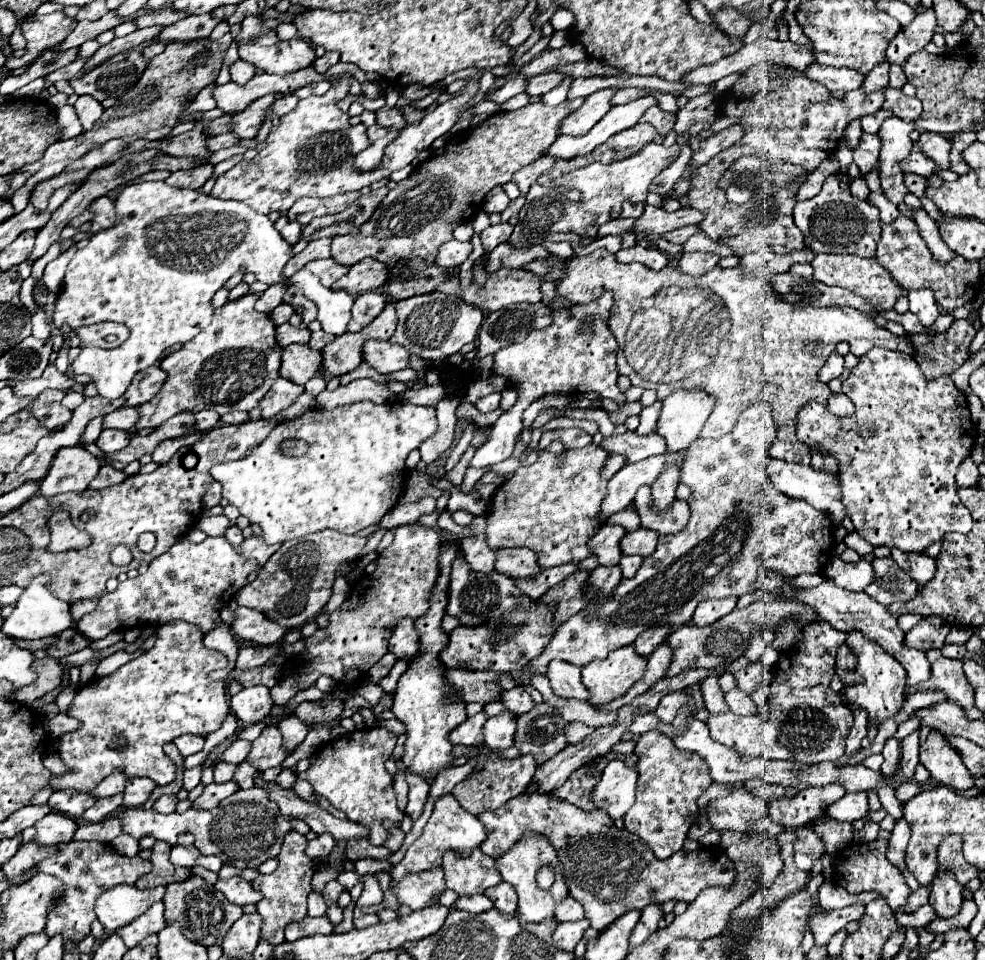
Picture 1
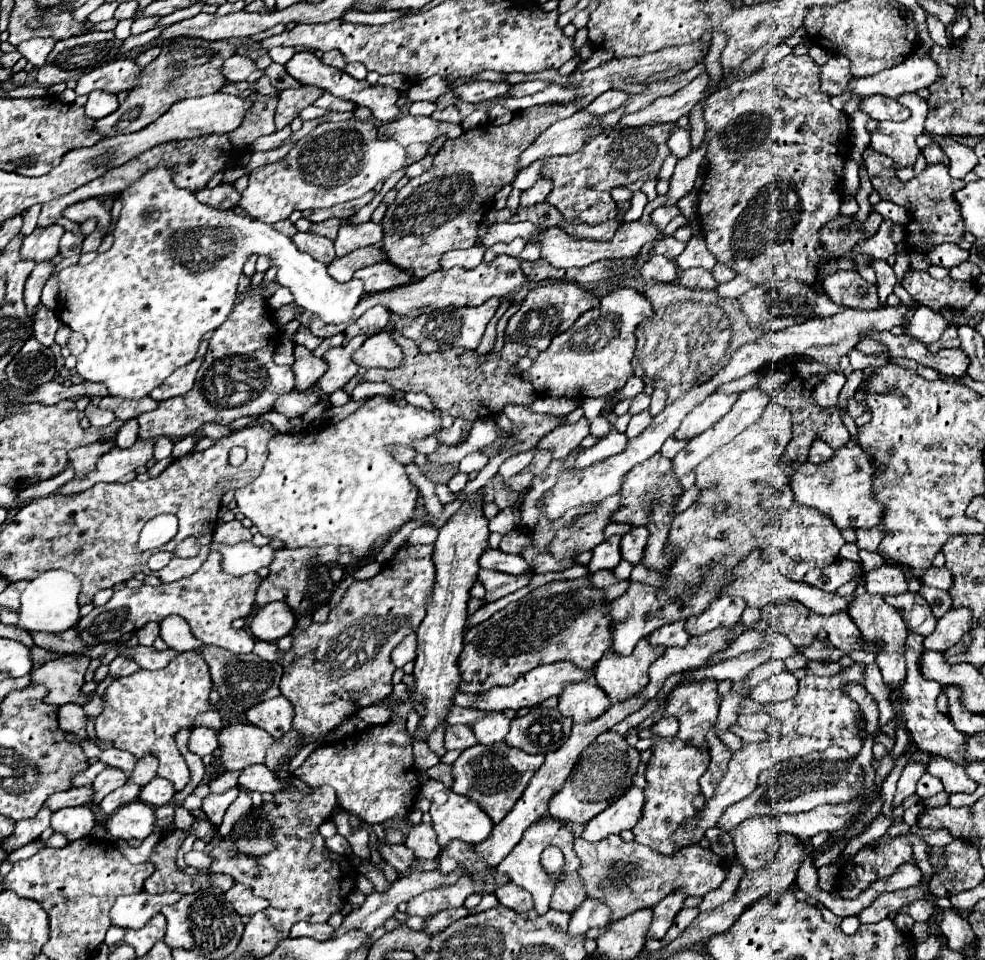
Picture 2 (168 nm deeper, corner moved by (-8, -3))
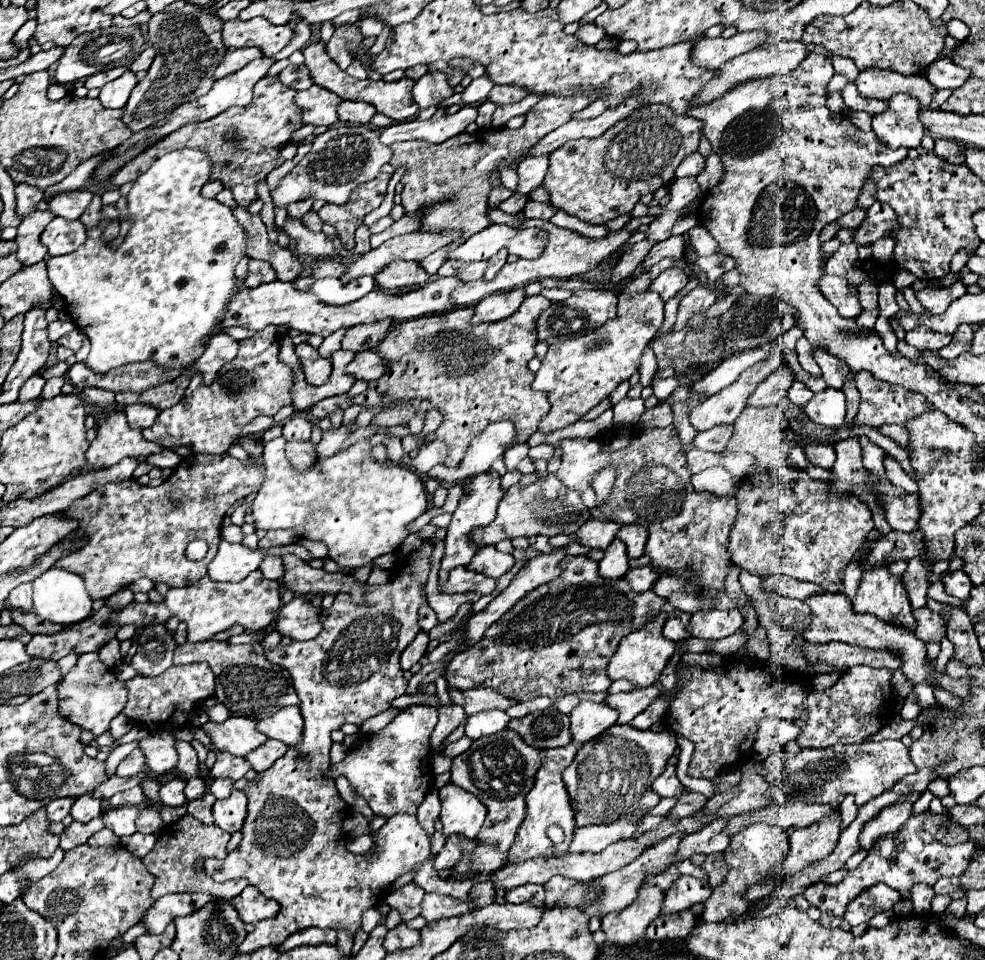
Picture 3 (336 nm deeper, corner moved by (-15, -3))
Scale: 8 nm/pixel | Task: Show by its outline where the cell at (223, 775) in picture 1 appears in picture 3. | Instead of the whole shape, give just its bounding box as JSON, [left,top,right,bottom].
[210,779,232,799]

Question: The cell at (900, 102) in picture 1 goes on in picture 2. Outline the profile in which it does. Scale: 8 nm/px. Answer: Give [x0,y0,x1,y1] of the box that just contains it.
[861,95,911,121]

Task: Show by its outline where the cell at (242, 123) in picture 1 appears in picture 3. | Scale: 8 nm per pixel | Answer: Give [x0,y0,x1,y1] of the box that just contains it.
[296,85,342,125]

